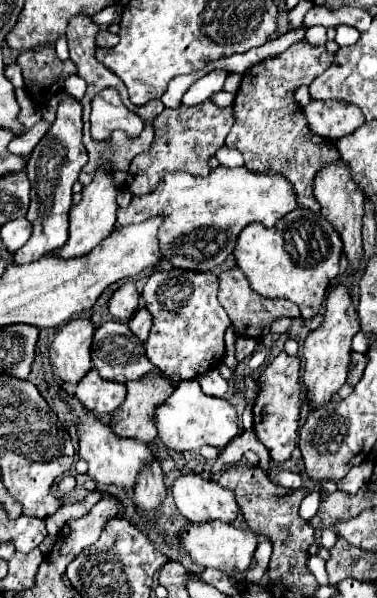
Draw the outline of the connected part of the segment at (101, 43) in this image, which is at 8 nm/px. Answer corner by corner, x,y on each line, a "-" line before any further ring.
99,30
97,34
97,48
111,48
119,42
119,36
109,32
109,30

